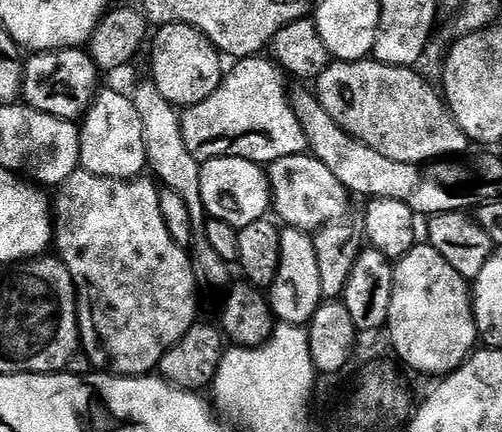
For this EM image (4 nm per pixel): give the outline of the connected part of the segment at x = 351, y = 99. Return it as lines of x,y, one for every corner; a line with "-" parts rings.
372,58
339,60
330,63
329,68
317,77
315,95
323,110
327,110
331,118
335,118
342,130
359,142
371,146
371,150
379,150
379,154
383,154
383,158
391,158
391,162
420,165
441,162
446,158
460,157
457,156
460,152
471,148
464,130
453,120
442,93
438,89
436,92
413,68
391,66

